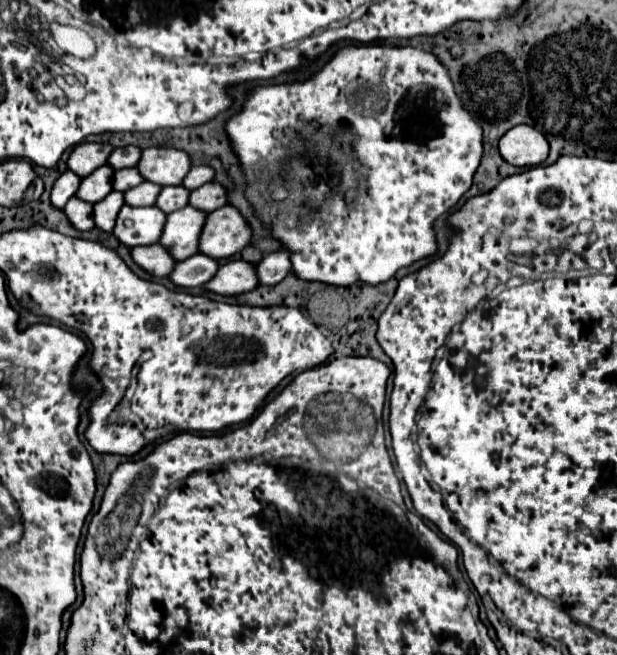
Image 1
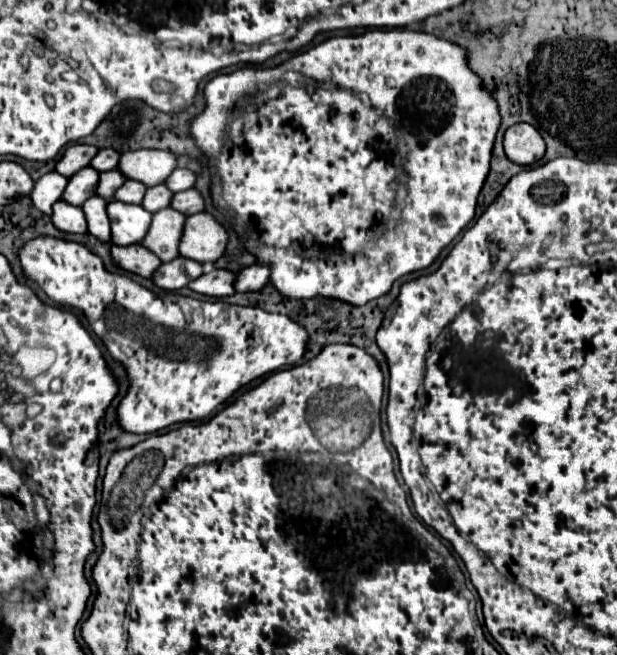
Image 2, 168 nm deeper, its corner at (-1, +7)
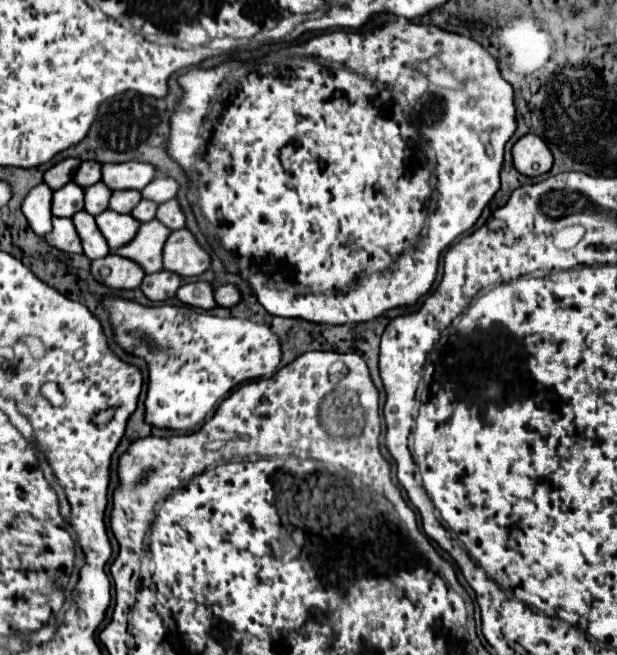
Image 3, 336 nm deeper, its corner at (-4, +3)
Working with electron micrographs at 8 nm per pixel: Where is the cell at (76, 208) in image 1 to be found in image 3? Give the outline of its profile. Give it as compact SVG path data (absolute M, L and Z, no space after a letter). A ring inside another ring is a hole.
M52 218L52 232L46 234L46 242L64 250L64 252L74 252L80 254L82 252L82 244L80 244L80 236L74 228L74 222L70 218Z

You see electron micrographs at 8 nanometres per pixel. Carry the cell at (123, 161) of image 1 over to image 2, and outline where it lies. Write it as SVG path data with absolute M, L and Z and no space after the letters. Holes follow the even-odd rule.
M105 148L97 152L97 156L91 160L89 166L97 168L97 172L107 172L107 170L117 168L117 160L119 160L119 152L113 148Z

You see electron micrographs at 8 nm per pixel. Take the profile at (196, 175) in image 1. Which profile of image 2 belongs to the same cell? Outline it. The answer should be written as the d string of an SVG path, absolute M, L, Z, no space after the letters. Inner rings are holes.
M175 168L175 172L171 172L169 178L165 180L165 186L171 188L171 192L189 190L193 184L195 184L195 174L187 168Z

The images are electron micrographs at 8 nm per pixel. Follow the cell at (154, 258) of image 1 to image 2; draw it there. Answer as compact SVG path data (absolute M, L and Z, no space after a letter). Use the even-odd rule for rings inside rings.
M113 244L111 258L117 268L133 272L141 278L149 278L161 264L161 260L157 260L157 256L153 252L149 252L147 248L141 248L141 244L133 244L133 246L115 246Z

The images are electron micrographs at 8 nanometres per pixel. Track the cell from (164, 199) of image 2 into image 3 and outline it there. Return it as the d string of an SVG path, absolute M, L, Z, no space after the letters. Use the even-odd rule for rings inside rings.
M140 200L140 204L130 214L140 222L148 222L156 216L156 210L158 210L158 204L154 200Z

